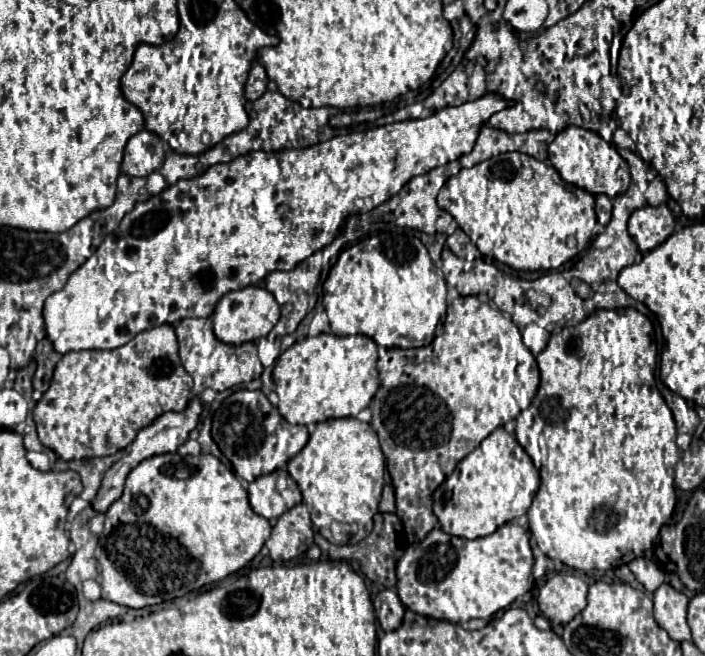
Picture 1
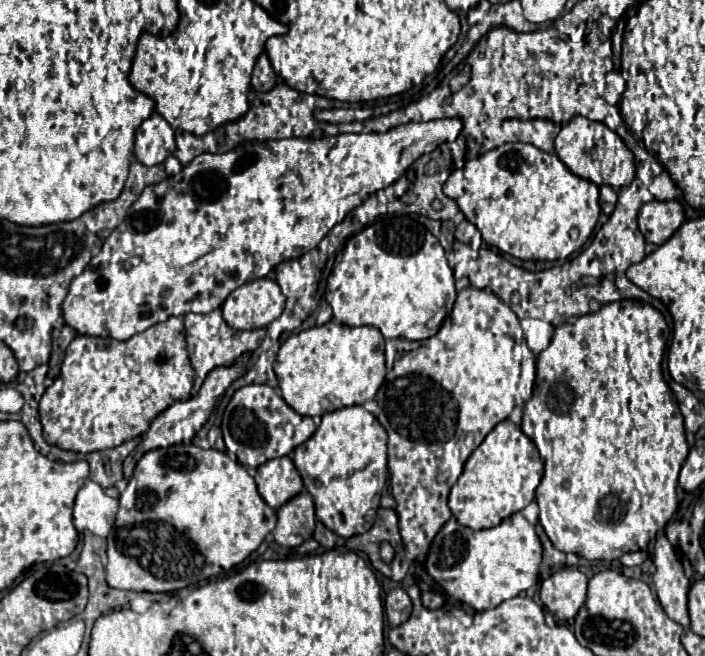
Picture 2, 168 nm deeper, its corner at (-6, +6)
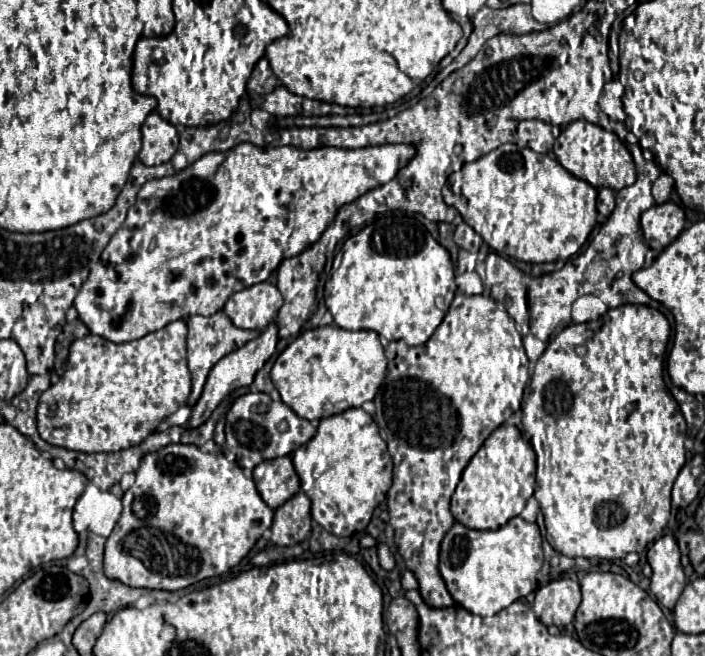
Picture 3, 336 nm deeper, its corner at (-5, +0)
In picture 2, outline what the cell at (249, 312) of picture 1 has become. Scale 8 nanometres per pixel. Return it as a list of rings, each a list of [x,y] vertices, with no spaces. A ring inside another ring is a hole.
[[[260,278],[236,288],[222,306],[226,324],[234,330],[266,328],[284,310],[284,294],[270,278]]]

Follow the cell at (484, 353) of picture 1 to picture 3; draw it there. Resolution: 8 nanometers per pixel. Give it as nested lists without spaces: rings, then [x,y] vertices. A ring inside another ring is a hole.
[[[461,292],[455,294],[441,326],[425,344],[411,348],[401,340],[389,342],[385,346],[385,356],[389,366],[383,390],[375,398],[375,422],[393,458],[393,484],[387,492],[389,524],[395,530],[399,554],[419,582],[423,600],[435,608],[453,606],[453,598],[439,572],[439,544],[455,522],[449,512],[449,500],[461,480],[463,468],[487,440],[491,430],[521,408],[523,388],[529,380],[529,360],[523,350],[521,334],[507,310],[487,294],[467,296]]]

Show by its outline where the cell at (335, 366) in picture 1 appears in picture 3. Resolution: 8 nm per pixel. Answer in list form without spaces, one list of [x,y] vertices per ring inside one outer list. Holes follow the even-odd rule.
[[[335,324],[301,332],[275,360],[271,380],[281,400],[301,418],[319,420],[373,400],[387,374],[387,358],[373,330],[343,330]]]

